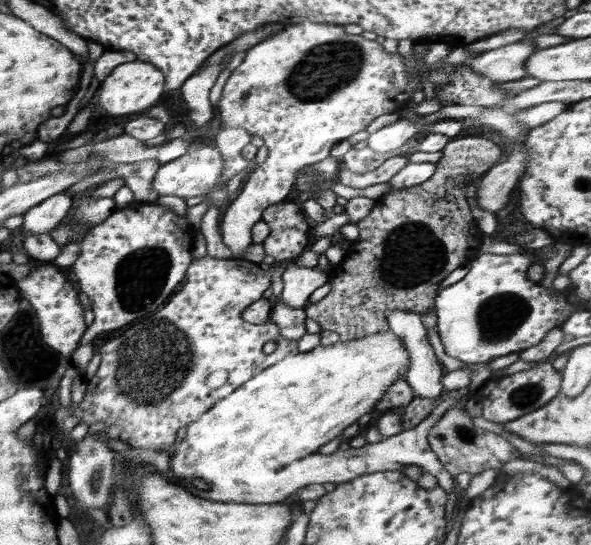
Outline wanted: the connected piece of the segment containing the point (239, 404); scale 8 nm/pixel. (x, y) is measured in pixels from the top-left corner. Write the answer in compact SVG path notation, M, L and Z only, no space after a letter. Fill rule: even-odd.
M389 328L373 334L363 335L355 340L339 341L334 345L316 346L309 352L293 356L291 360L277 362L265 370L261 370L240 384L229 396L217 401L207 412L204 412L195 422L188 424L185 439L179 443L171 457L171 470L177 478L177 484L185 491L207 500L226 503L243 504L273 504L285 500L299 488L309 484L325 484L333 482L336 485L349 482L355 477L345 465L348 458L363 458L366 473L379 471L402 471L406 466L420 466L423 472L437 478L438 485L449 494L459 492L455 486L454 476L444 469L443 463L431 450L428 434L439 418L454 407L454 399L447 398L437 405L428 417L415 427L401 431L399 434L384 437L380 442L368 442L360 448L339 448L338 451L323 456L311 454L319 450L335 437L341 436L343 430L355 424L365 413L376 408L381 397L398 378L404 378L408 364L409 351ZM195 478L201 478L208 485L207 490L200 490L193 484Z

